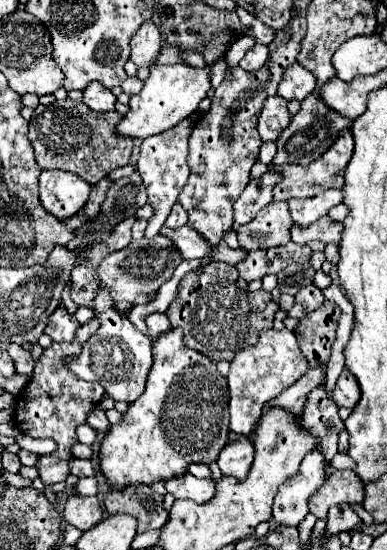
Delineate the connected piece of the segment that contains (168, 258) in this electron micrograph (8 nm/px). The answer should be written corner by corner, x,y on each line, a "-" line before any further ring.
159,234
153,240
145,238
145,246
135,248
135,244
131,244
129,248
109,254
97,268
97,274
101,276
101,288
109,288
115,302
127,300
131,304
149,304
149,294
155,294
161,284
173,276
181,260
177,246
167,236

